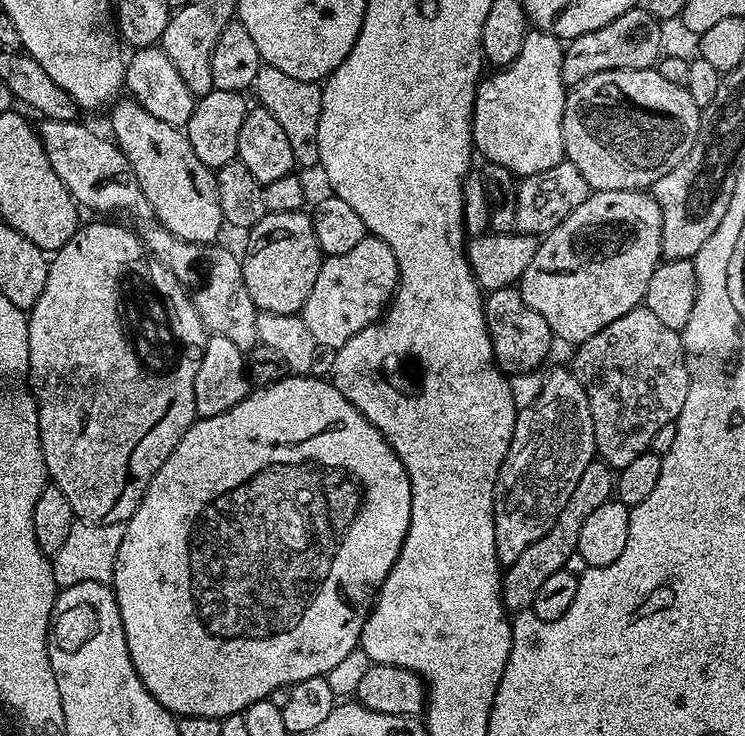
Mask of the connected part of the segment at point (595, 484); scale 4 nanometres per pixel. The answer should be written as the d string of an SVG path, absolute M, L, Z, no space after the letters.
M593 458L586 466L586 470L582 470L578 486L574 486L574 494L570 494L566 506L560 508L554 526L550 526L550 530L546 530L542 538L530 542L530 546L526 546L526 550L522 550L522 554L518 554L518 558L514 558L514 562L503 569L500 593L505 609L509 613L527 612L531 609L534 598L538 598L538 589L545 584L546 578L562 570L566 558L570 558L570 554L578 551L582 526L586 523L586 518L590 518L590 514L594 514L598 506L609 503L613 496L614 469L603 460Z

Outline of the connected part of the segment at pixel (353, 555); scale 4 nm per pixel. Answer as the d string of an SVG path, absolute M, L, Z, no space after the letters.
M289 374L283 380L279 380L277 384L261 387L257 391L260 392L257 396L256 393L249 394L242 402L238 402L238 406L234 406L226 414L218 414L214 418L206 418L205 420L197 419L196 423L186 430L186 434L178 442L178 446L170 454L170 458L166 458L166 462L162 462L162 466L154 474L142 502L124 524L124 537L122 538L122 546L118 546L118 558L114 562L114 574L110 581L110 587L116 594L118 610L126 634L126 646L130 650L134 670L138 670L138 678L142 678L146 690L150 690L153 698L167 712L173 713L177 717L215 716L223 718L234 716L243 713L244 709L250 707L254 702L268 699L270 692L277 689L278 686L294 685L306 678L323 676L334 669L334 666L338 665L338 662L341 662L346 654L350 654L351 651L358 648L360 635L364 629L364 623L368 620L368 614L372 610L376 594L386 582L386 578L402 550L402 542L406 538L406 530L410 526L410 502L412 501L412 487L410 486L410 478L406 474L406 466L402 466L398 454L394 454L394 450L388 445L383 434L336 389L335 384L327 379L324 379L325 381L315 380L314 377L315 375L312 374L307 376Z

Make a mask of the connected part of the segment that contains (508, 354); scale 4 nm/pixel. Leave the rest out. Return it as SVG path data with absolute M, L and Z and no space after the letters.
M519 287L488 292L484 301L484 317L492 353L501 372L509 377L526 375L537 371L541 367L539 364L549 359L548 351L553 339L550 326L546 326L546 318L542 318L538 310L530 310L530 306L526 306Z

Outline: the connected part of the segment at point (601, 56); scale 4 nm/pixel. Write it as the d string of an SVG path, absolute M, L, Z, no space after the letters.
M637 6L614 18L614 22L606 22L606 26L590 30L590 34L582 34L567 41L562 58L562 78L565 85L578 85L599 72L653 67L662 55L659 27L661 25L656 17L648 13L647 7Z

